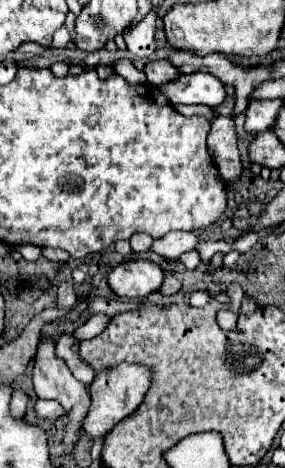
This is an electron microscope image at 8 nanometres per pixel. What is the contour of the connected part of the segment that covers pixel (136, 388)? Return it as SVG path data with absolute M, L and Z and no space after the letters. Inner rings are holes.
M122 363L112 371L106 371L102 375L96 375L94 383L90 385L90 397L92 405L88 411L88 417L84 421L84 431L86 435L96 441L98 437L104 437L112 431L116 423L120 423L124 417L128 417L144 399L144 393L150 387L150 371L142 365L128 365Z

